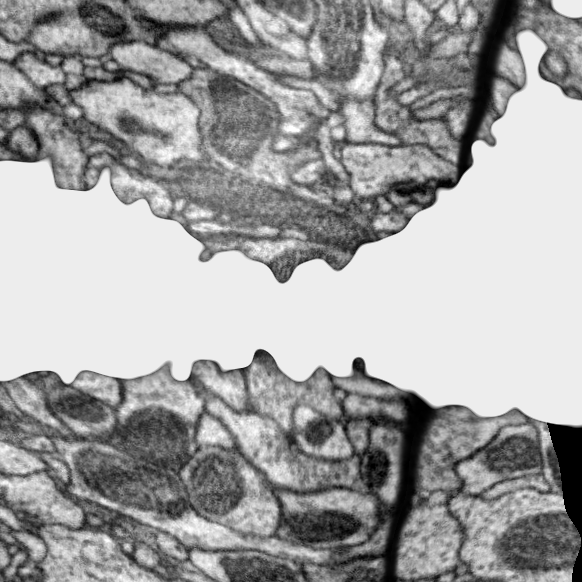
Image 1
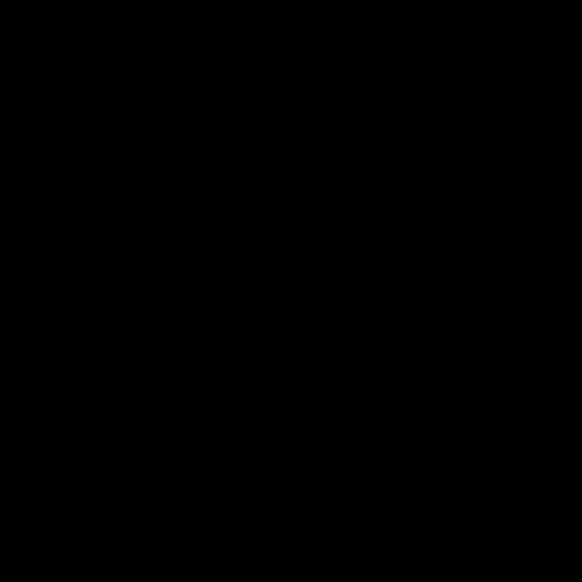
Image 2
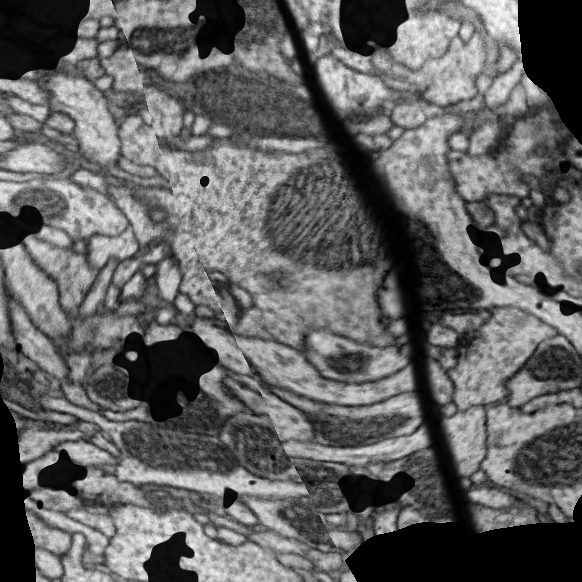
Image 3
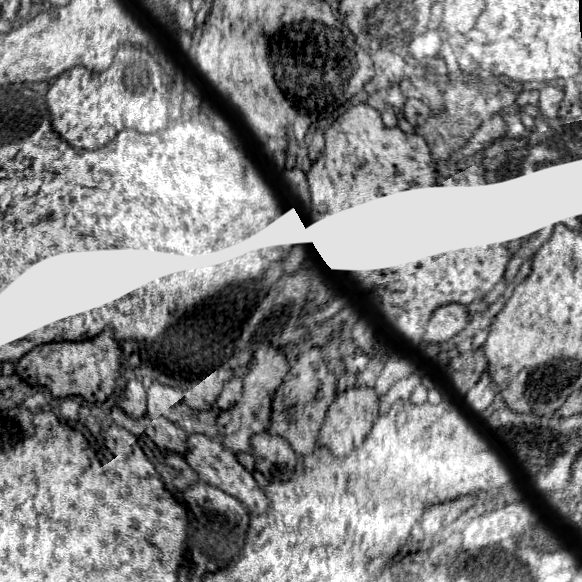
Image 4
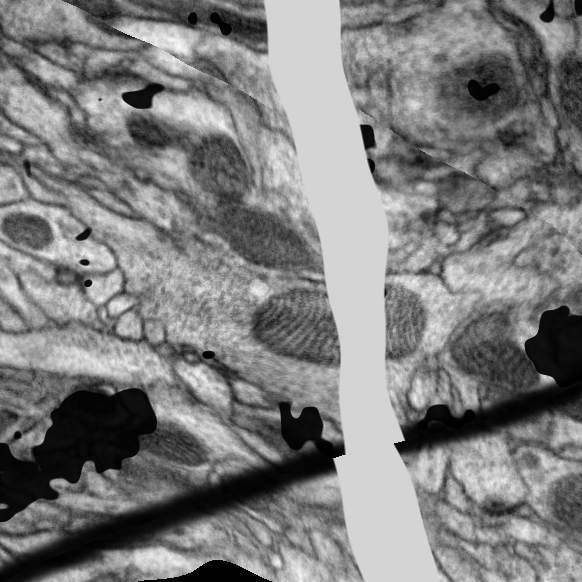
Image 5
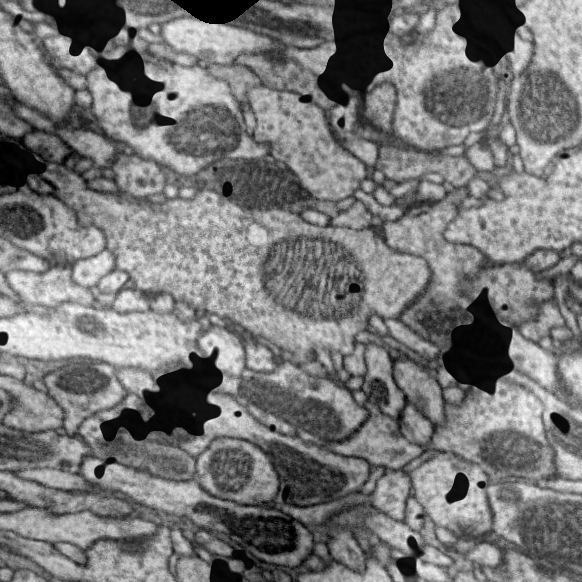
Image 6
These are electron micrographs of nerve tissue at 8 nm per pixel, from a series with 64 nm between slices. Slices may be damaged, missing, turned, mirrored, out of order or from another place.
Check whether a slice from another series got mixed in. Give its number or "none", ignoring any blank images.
4

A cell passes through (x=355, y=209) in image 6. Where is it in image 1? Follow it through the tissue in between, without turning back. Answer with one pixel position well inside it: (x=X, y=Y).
(x=395, y=221)

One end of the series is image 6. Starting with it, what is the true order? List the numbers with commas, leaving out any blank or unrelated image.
6, 5, 3, 1

